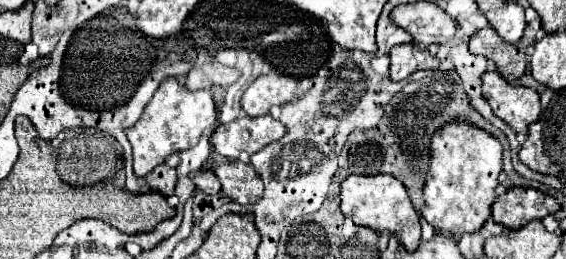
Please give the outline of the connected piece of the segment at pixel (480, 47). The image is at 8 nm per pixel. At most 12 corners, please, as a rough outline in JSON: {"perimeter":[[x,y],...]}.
{"perimeter":[[493,27],[469,41],[473,55],[495,61],[509,83],[527,69],[525,51],[503,43]]}

